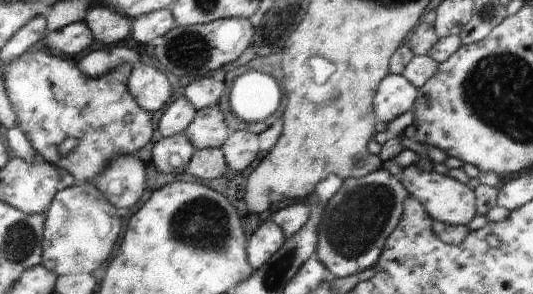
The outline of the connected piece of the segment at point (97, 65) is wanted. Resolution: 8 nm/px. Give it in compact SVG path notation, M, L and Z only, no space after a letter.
M96 46L90 50L90 54L86 54L84 58L78 58L80 60L80 70L84 74L88 74L90 78L98 78L98 76L104 76L108 74L108 70L114 70L122 64L138 64L138 52L136 50L130 50L130 48L118 48L118 46L110 46L110 48L104 48L104 46Z

